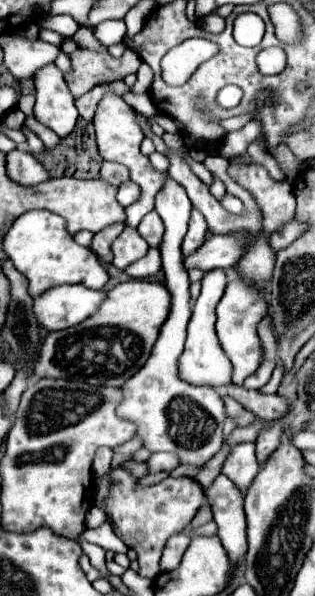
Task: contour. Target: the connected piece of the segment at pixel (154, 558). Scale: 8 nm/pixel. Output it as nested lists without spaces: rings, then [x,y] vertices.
[[[124,467],[110,471],[110,491],[100,505],[112,523],[112,531],[129,547],[136,551],[139,560],[139,574],[154,580],[160,573],[158,561],[164,543],[170,535],[184,531],[194,519],[196,511],[204,503],[204,491],[192,477],[168,477],[156,485],[142,487],[138,479]]]

